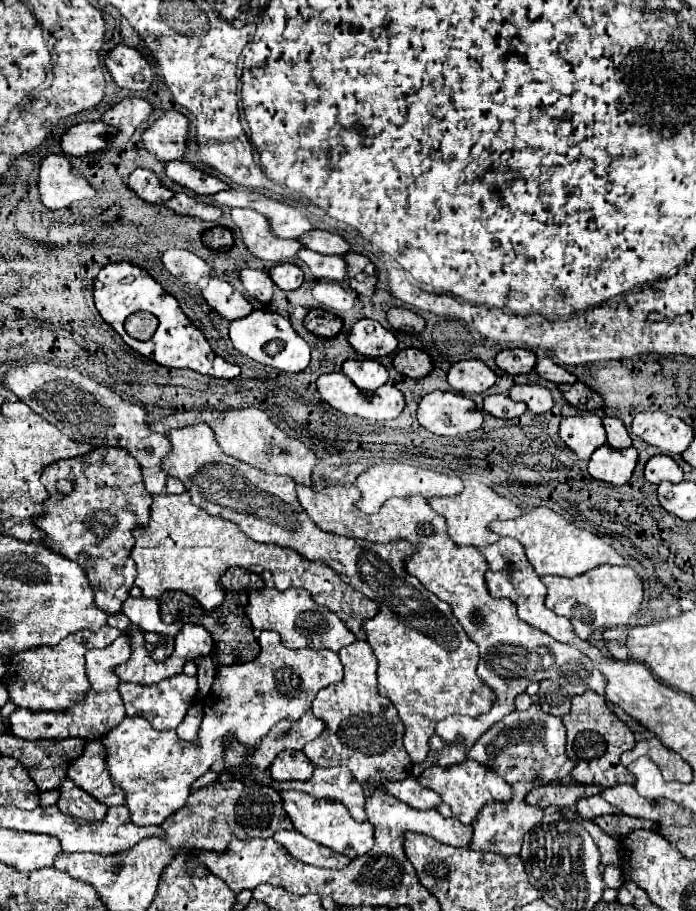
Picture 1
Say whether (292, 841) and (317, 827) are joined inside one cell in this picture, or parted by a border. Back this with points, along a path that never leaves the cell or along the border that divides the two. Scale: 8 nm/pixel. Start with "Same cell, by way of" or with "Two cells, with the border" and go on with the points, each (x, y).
Two cells, with the border (293, 829), (303, 834), (308, 840), (313, 840), (318, 844), (322, 844), (322, 846), (331, 848), (334, 852), (344, 854), (351, 861)

